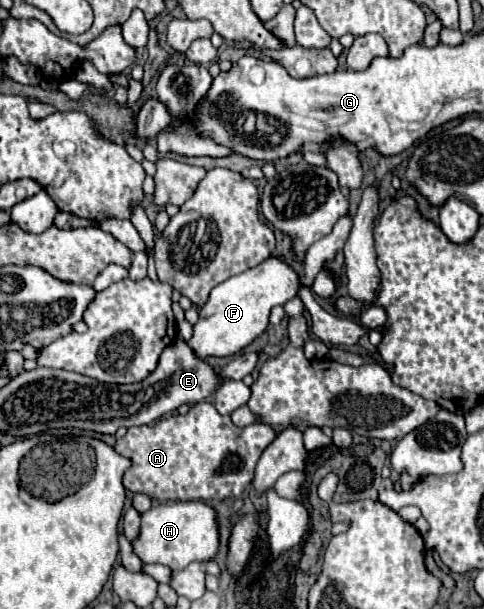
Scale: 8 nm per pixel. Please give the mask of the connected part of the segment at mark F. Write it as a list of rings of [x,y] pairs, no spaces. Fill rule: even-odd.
[[[269,256],[259,266],[227,278],[211,290],[207,304],[199,310],[201,320],[193,326],[195,334],[189,340],[189,346],[201,358],[231,356],[243,350],[247,344],[251,344],[257,336],[261,336],[267,330],[271,308],[275,308],[277,304],[283,306],[291,298],[295,298],[299,286],[299,276],[279,256]]]

